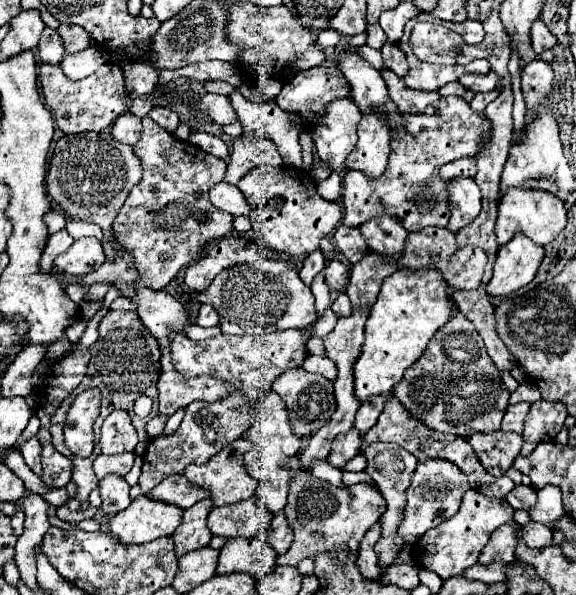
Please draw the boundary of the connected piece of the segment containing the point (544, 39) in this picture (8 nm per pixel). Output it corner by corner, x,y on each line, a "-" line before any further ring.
536,19
536,21
534,21
534,25
532,25
530,41
532,41
532,49
534,49
534,53
536,53
536,55
540,55
542,51
552,49
552,47
558,43
558,41
556,41
556,37
546,29
546,25
542,25
542,21
540,21
540,19

